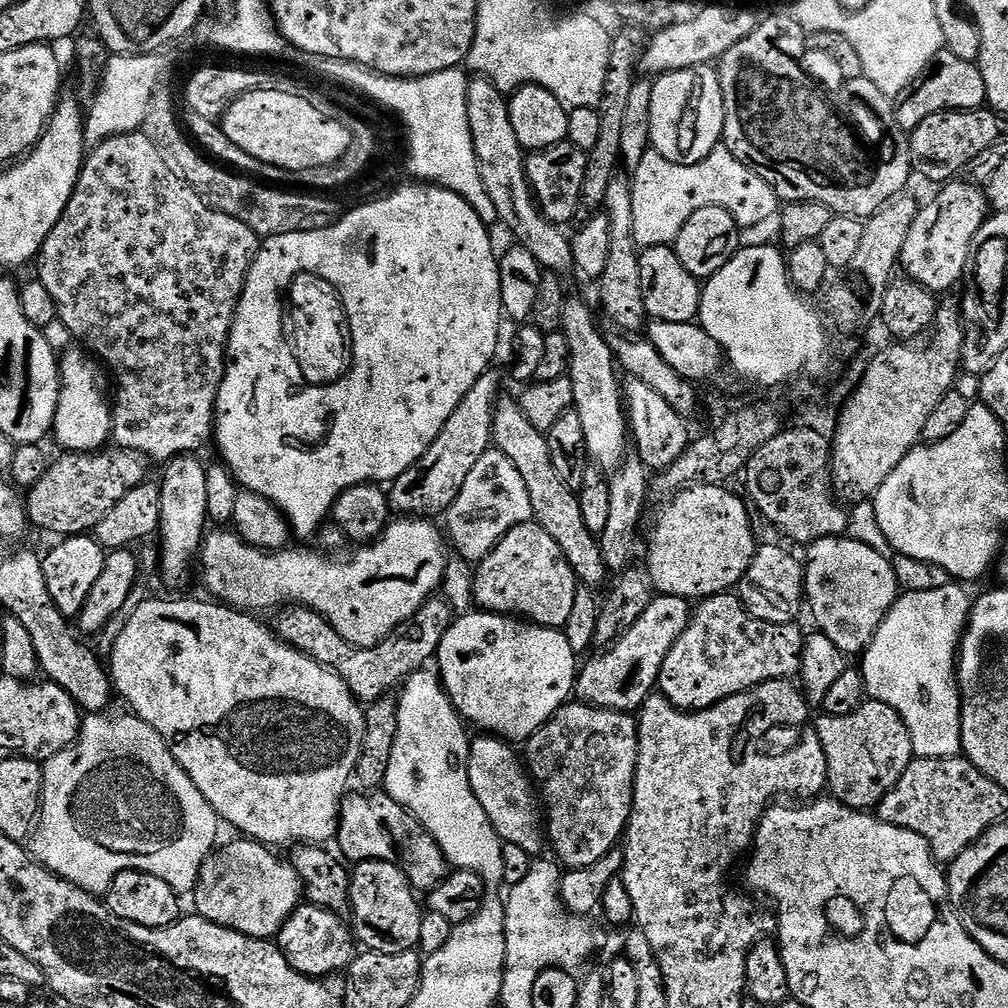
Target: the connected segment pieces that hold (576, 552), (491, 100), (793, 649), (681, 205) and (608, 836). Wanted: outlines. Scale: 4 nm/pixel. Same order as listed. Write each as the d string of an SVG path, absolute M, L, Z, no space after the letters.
M508 394L501 395L496 401L496 413L492 423L492 439L495 447L504 452L518 472L522 474L529 490L533 504L532 515L535 523L541 524L558 546L562 546L562 554L570 562L576 572L577 581L588 584L600 584L610 576L608 564L604 561L597 533L588 527L588 519L582 514L579 495L568 489L565 477L556 468L556 457L552 445L545 433L538 431L534 423L523 412L519 399L511 400Z
M483 76L471 79L467 90L467 118L482 182L486 186L486 194L490 194L494 202L499 223L504 223L514 235L520 236L519 243L538 258L541 268L557 274L571 273L574 268L571 239L567 235L564 237L565 229L561 225L551 224L544 217L536 197L532 195L524 164L526 154L510 123L505 93Z
M739 595L709 596L695 605L692 621L682 630L682 638L674 642L666 662L662 662L659 691L681 712L701 712L739 692L748 692L766 680L792 678L800 671L804 654L805 633L800 633L799 623L775 624L754 618L745 610Z
M723 146L716 147L704 161L700 161L696 165L676 165L659 152L649 150L642 158L642 162L631 173L630 183L634 198L634 242L641 249L653 248L659 244L675 245L682 226L686 226L686 218L690 218L690 214L694 214L694 210L702 210L706 206L727 209L744 230L762 223L763 220L773 219L777 215L772 204L768 204L770 185L765 181L760 184L760 192L764 192L764 200L760 200L760 204L756 204L756 200L752 200L752 196L756 196L756 188L752 188L752 184L748 184L748 168L736 158L734 152L728 151Z
M569 702L559 708L526 742L526 767L542 797L546 813L546 840L565 869L591 866L621 843L632 813L632 788L636 784L640 725L631 712L597 708L595 704Z

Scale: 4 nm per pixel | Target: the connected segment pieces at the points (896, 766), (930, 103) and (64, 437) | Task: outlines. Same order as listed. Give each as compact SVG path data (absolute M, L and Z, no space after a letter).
M869 699L854 714L845 716L817 715L814 727L818 742L826 754L828 767L827 791L847 808L872 810L902 778L906 766L914 759L912 739L906 730L906 722L889 704Z
M945 50L928 63L923 74L895 101L896 124L900 130L910 134L921 122L930 118L930 114L983 108L987 98L979 67L973 61L963 60Z
M72 346L68 353L59 357L61 392L56 421L52 427L54 440L61 444L61 449L69 452L99 452L109 443L112 435L112 409L109 407L110 400L104 397L104 384L100 381L102 368L99 363L83 347Z

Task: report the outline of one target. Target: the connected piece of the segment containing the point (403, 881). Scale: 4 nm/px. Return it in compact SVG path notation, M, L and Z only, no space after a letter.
M361 860L351 869L352 885L348 891L350 920L354 925L354 935L369 952L378 954L402 954L411 952L422 938L422 900L417 889L412 887L408 876L400 869L400 865L385 860Z

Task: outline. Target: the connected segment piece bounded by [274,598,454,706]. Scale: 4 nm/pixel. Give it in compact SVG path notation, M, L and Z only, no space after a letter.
M433 598L427 600L413 616L399 624L373 648L356 648L348 640L344 640L338 630L334 630L327 616L312 608L288 606L280 614L276 624L274 623L280 639L337 672L364 706L378 702L383 696L399 689L408 677L421 671L427 665L424 663L431 661L442 646L442 638L446 638L446 630L450 630L454 619L454 610L445 599Z

